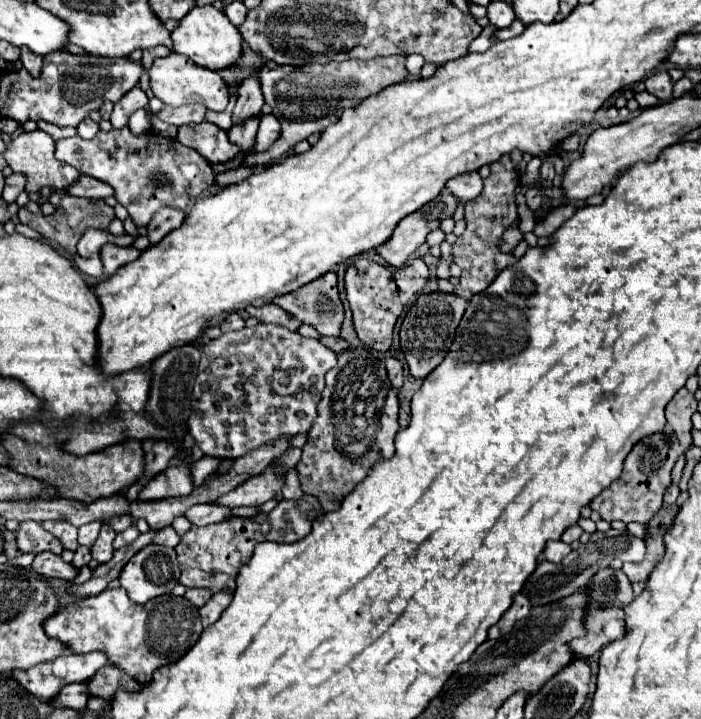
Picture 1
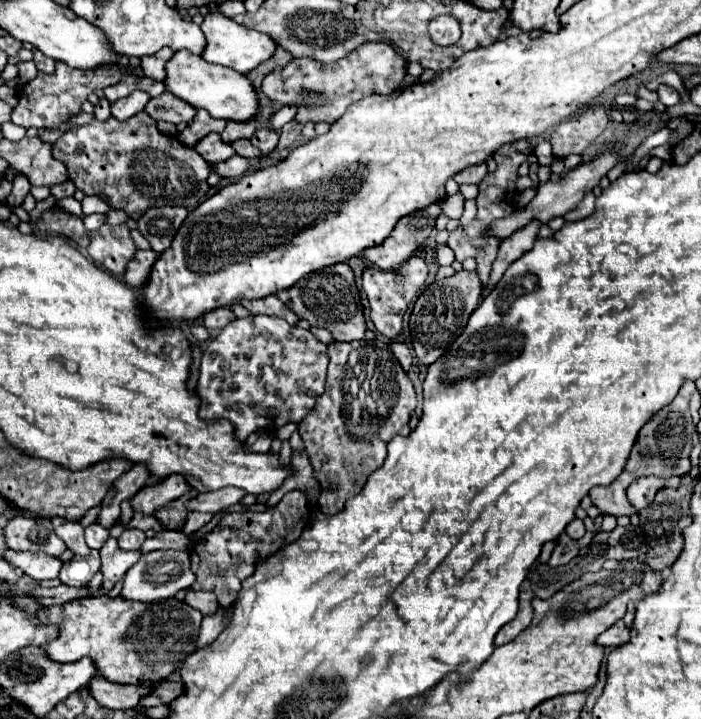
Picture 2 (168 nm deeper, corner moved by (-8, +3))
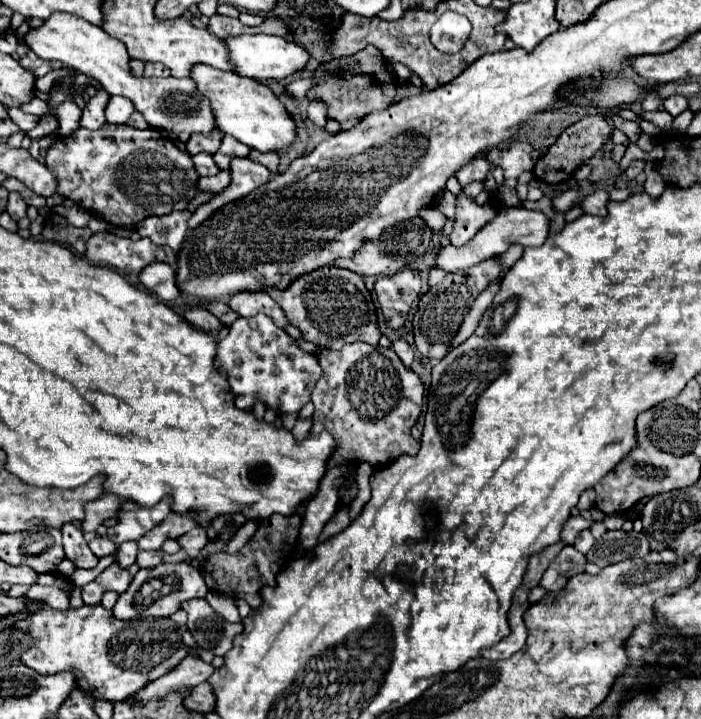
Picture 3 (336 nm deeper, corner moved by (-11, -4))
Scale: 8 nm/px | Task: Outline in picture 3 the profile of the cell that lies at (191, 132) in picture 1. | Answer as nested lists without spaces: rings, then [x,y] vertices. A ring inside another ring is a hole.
[[[198,153],[198,155],[194,155],[194,167],[196,167],[196,171],[200,175],[216,175],[220,171],[210,153]]]

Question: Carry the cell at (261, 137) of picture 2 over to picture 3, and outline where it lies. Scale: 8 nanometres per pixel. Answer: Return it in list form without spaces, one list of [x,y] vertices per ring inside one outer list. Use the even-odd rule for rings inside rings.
[[[252,149],[250,151],[250,155],[248,155],[252,161],[256,161],[256,163],[262,163],[270,173],[276,173],[278,171],[278,153],[276,151],[268,151],[268,153],[260,153],[260,151],[256,151],[256,149]]]

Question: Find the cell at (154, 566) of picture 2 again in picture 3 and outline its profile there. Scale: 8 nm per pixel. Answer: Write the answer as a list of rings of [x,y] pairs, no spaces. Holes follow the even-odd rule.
[[[160,563],[152,569],[140,569],[134,575],[130,587],[118,597],[112,613],[114,617],[124,621],[136,617],[170,617],[186,599],[206,597],[206,593],[208,587],[204,583],[204,577],[192,563]]]

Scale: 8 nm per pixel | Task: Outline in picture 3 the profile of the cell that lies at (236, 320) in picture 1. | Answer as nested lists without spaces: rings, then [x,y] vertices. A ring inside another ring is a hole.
[[[202,307],[186,311],[184,319],[190,321],[194,327],[206,331],[206,333],[216,333],[216,331],[220,329],[220,325],[222,325],[222,323],[220,323],[220,321],[218,321],[210,311],[208,311],[208,309],[202,309]]]

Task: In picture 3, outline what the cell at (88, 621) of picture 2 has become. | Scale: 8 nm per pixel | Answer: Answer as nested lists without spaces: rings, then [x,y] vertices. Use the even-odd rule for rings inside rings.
[[[100,603],[66,611],[44,607],[14,627],[32,637],[30,649],[22,653],[24,665],[42,675],[70,671],[76,675],[78,687],[106,701],[124,701],[146,683],[170,673],[190,649],[198,649],[190,629],[182,625],[170,627],[168,619],[154,617],[120,621]]]

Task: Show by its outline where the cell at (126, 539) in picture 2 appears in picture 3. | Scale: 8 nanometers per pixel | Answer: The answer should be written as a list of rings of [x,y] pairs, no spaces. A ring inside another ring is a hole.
[[[128,541],[128,543],[118,547],[116,561],[120,563],[120,567],[130,567],[136,561],[136,555],[138,555],[138,543],[136,541]]]

